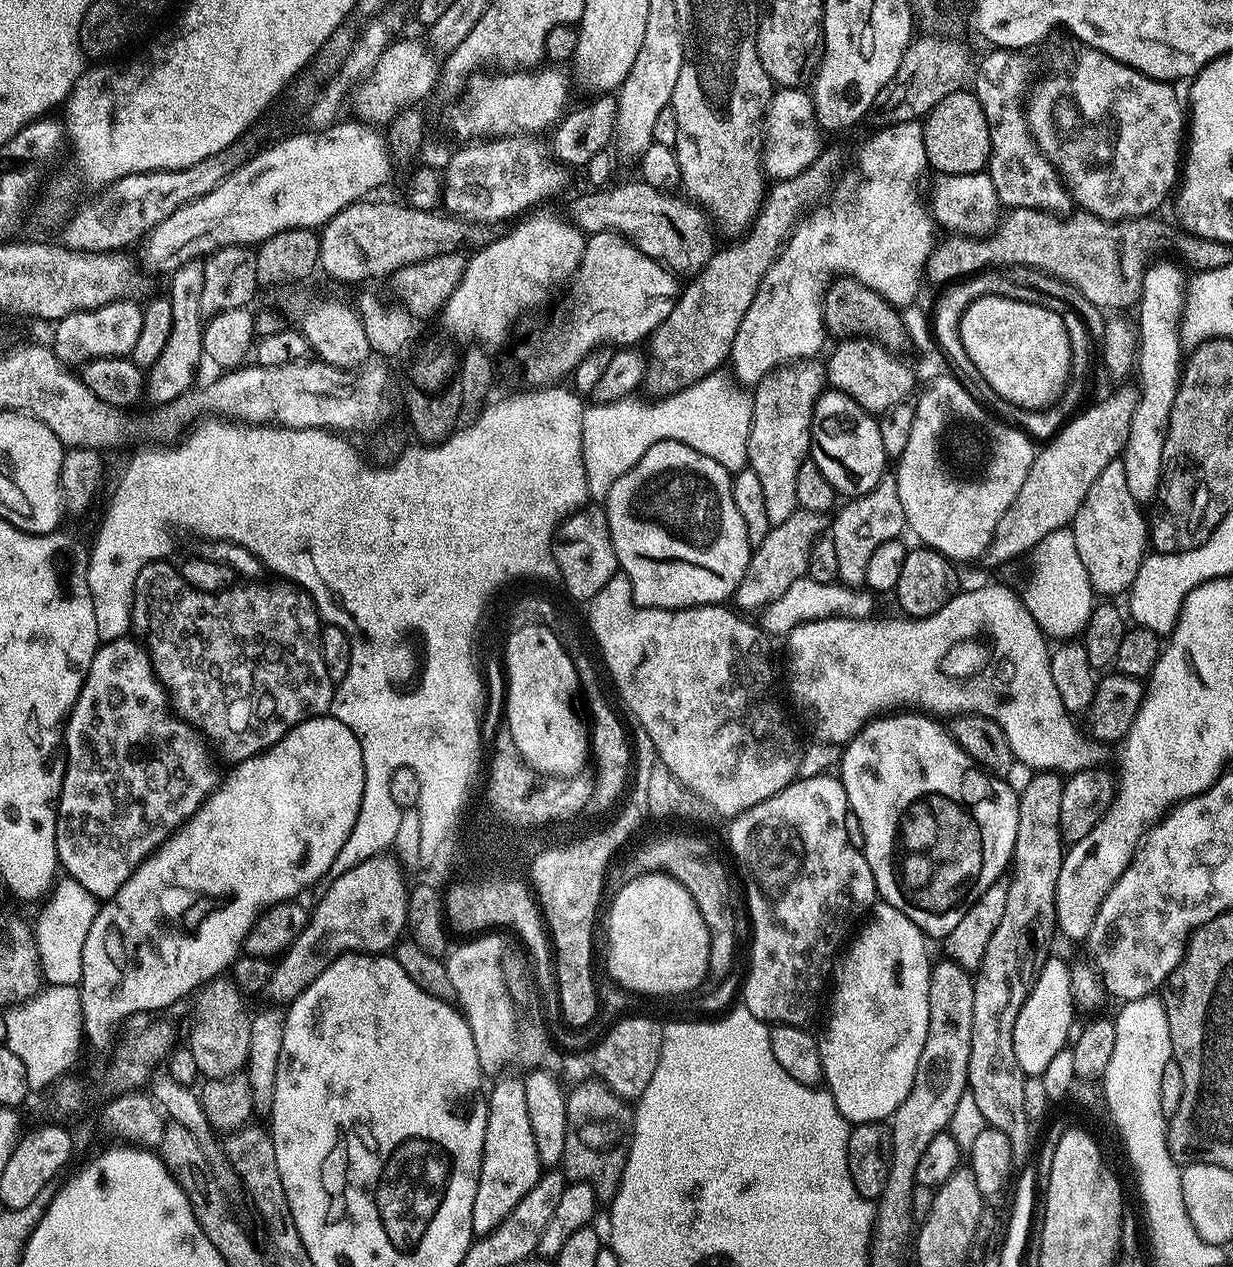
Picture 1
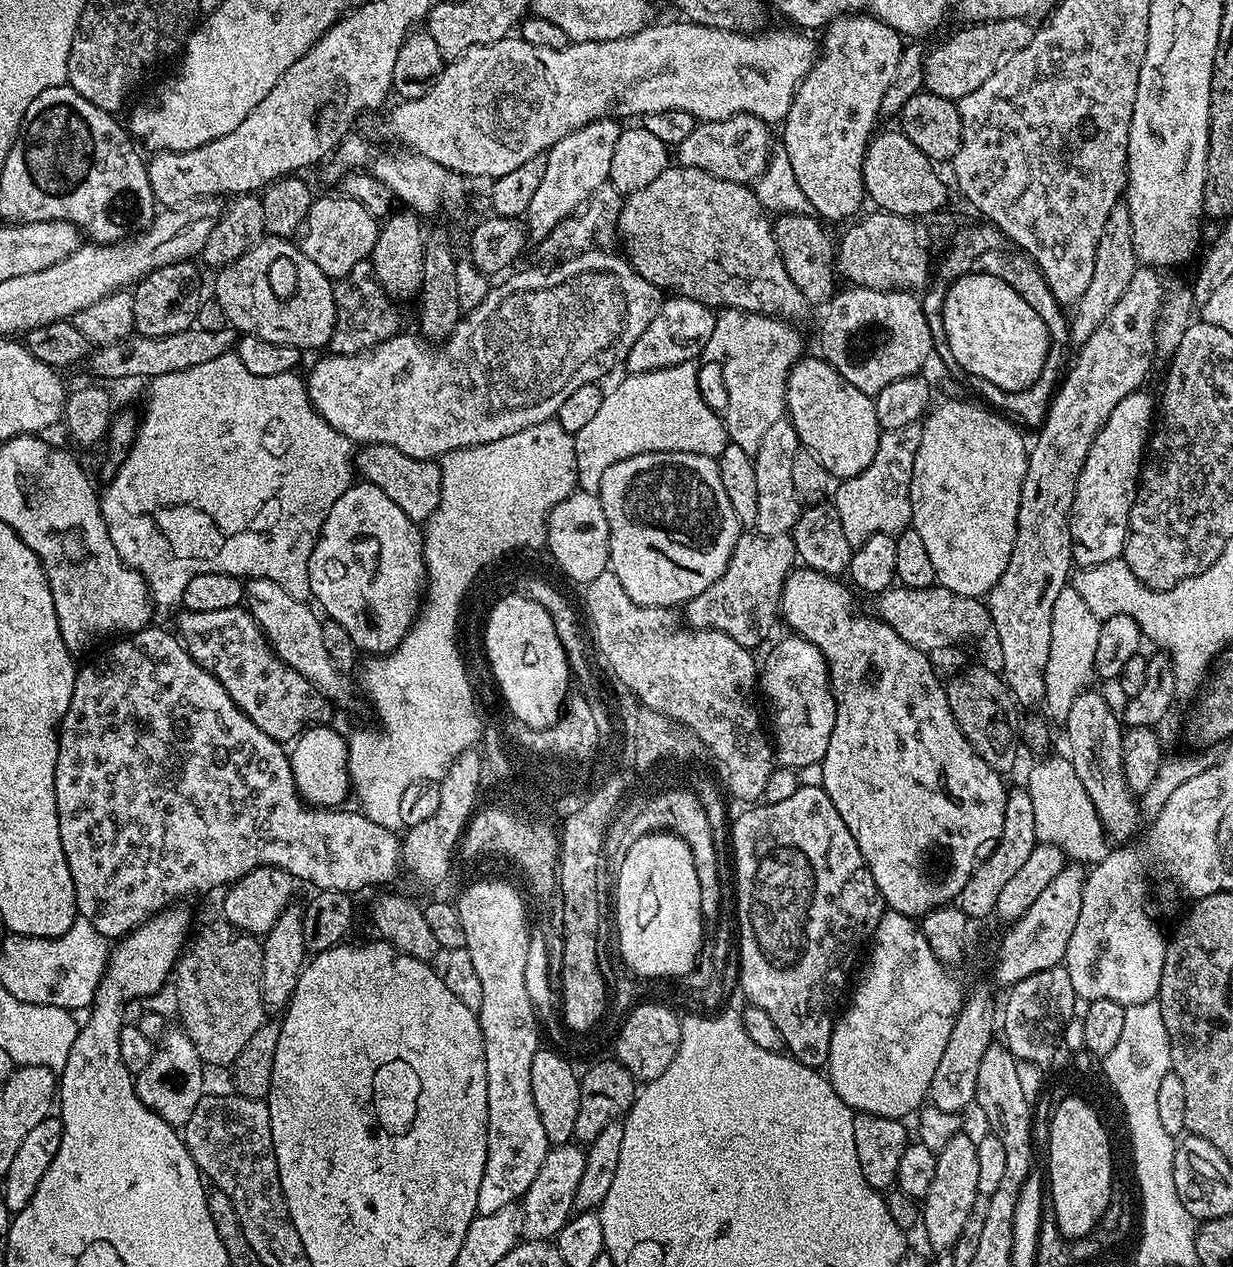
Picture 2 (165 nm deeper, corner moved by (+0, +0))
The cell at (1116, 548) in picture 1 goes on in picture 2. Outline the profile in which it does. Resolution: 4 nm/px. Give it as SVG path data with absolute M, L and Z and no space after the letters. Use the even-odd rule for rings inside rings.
M1141 390L1126 394L1126 398L1114 406L1114 414L1106 418L1102 430L1098 430L1090 446L1090 454L1086 454L1084 459L1074 494L1074 506L1068 516L1068 528L1075 541L1072 559L1080 568L1123 557L1132 500L1136 497L1140 470L1146 459L1153 428L1154 396L1148 390Z

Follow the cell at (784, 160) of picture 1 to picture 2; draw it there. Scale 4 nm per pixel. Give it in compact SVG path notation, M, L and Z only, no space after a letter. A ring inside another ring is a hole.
M738 114L725 120L706 120L697 123L693 130L675 149L681 165L686 168L697 168L730 182L751 185L757 181L768 166L772 156L774 140L768 133L769 125L750 114Z

